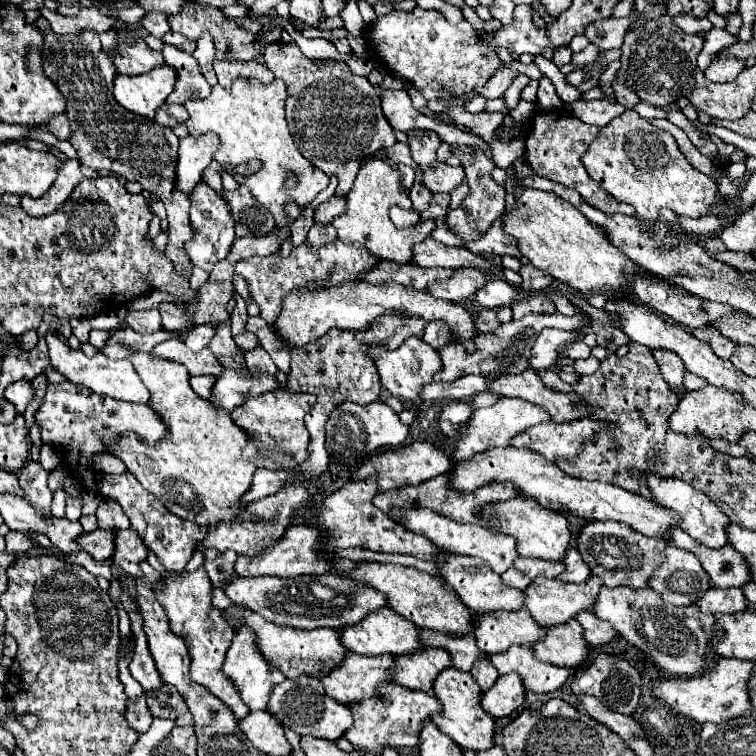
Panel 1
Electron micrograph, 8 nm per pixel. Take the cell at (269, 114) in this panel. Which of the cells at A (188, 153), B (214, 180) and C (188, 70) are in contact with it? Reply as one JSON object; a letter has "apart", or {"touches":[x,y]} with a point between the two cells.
{"A":{"touches":[214,135]},"B":{"touches":[218,163]},"C":{"touches":[200,99]}}

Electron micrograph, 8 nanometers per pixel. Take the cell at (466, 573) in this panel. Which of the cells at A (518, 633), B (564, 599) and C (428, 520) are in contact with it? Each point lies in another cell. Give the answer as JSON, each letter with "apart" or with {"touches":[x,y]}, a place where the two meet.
{"A":{"touches":[498,610]},"B":{"touches":[524,598]},"C":{"touches":[476,557]}}

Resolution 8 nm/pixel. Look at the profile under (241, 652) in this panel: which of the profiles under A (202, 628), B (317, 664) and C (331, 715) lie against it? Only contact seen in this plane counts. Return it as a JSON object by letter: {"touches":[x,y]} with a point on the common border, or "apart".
{"A":{"touches":[230,678]},"B":{"touches":[262,652]},"C":{"touches":[272,692]}}

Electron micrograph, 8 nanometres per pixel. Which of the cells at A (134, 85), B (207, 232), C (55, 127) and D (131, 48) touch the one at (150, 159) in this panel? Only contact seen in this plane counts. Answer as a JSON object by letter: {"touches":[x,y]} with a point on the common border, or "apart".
{"A":{"touches":[124,106]},"B":{"touches":[190,225]},"C":{"touches":[69,125]},"D":{"touches":[113,66]}}

